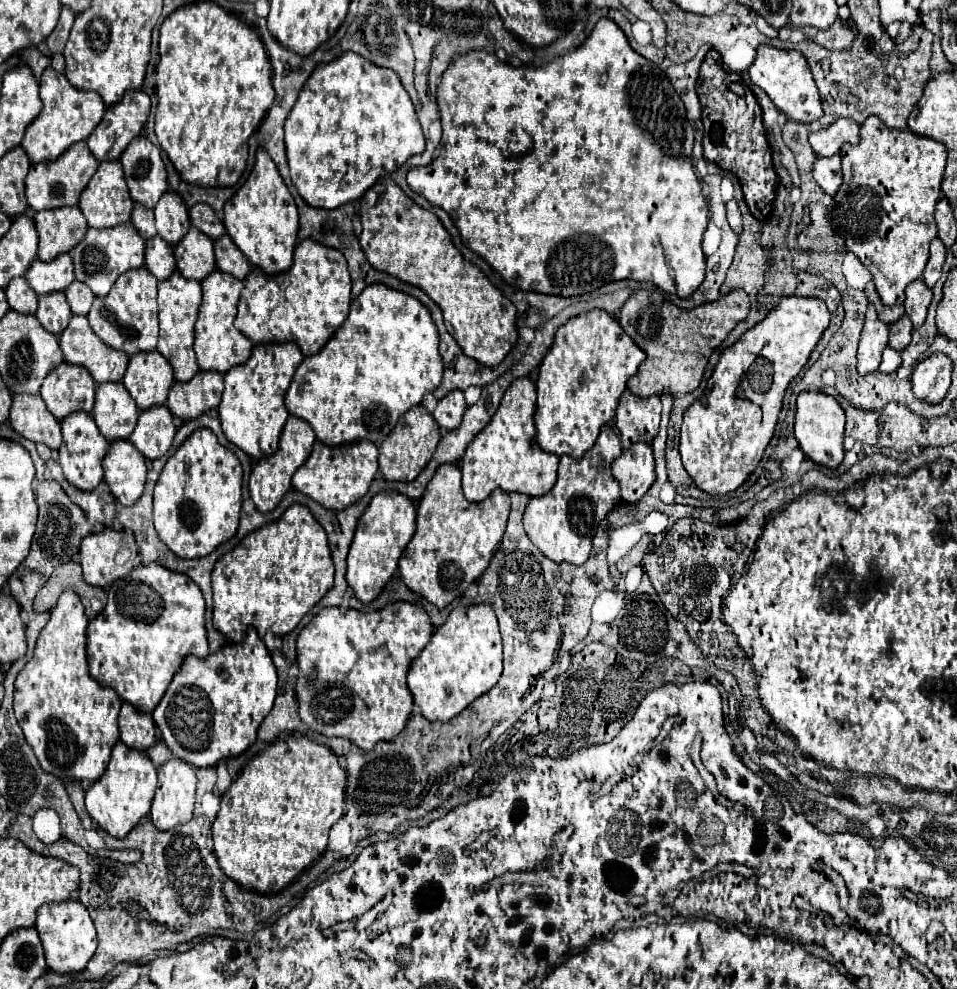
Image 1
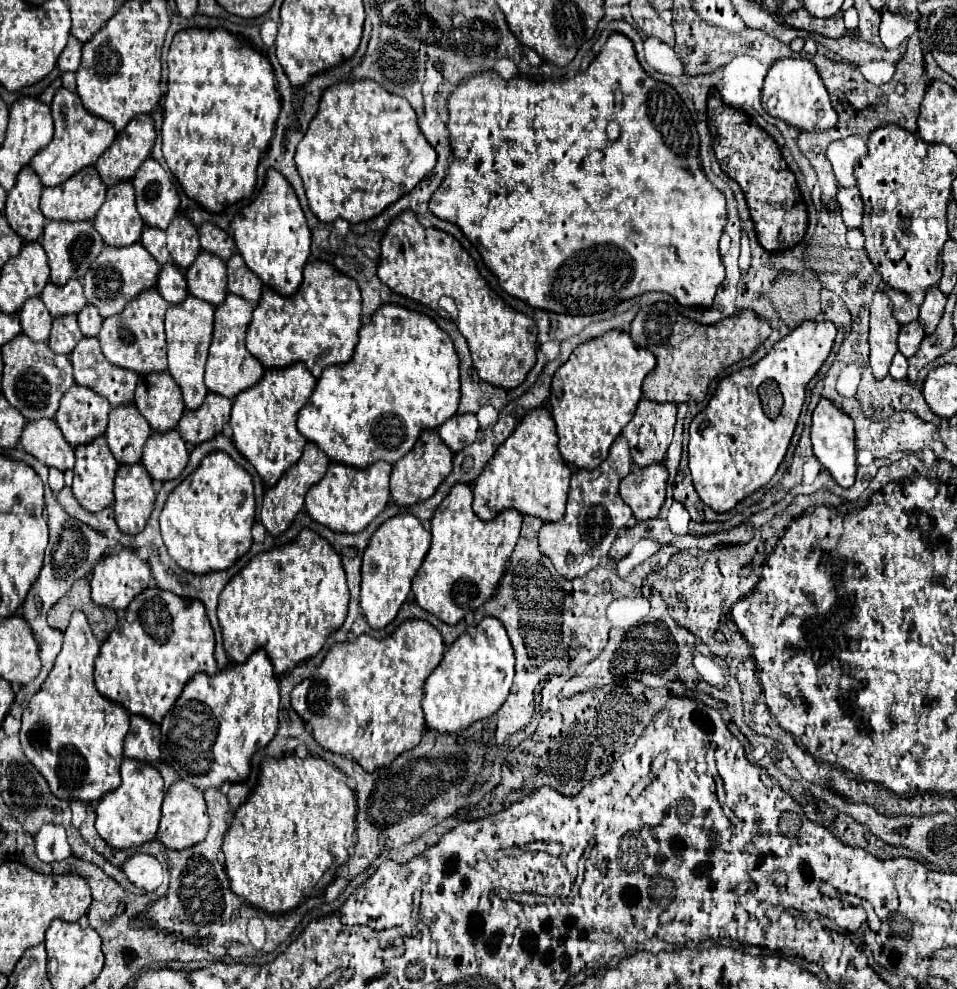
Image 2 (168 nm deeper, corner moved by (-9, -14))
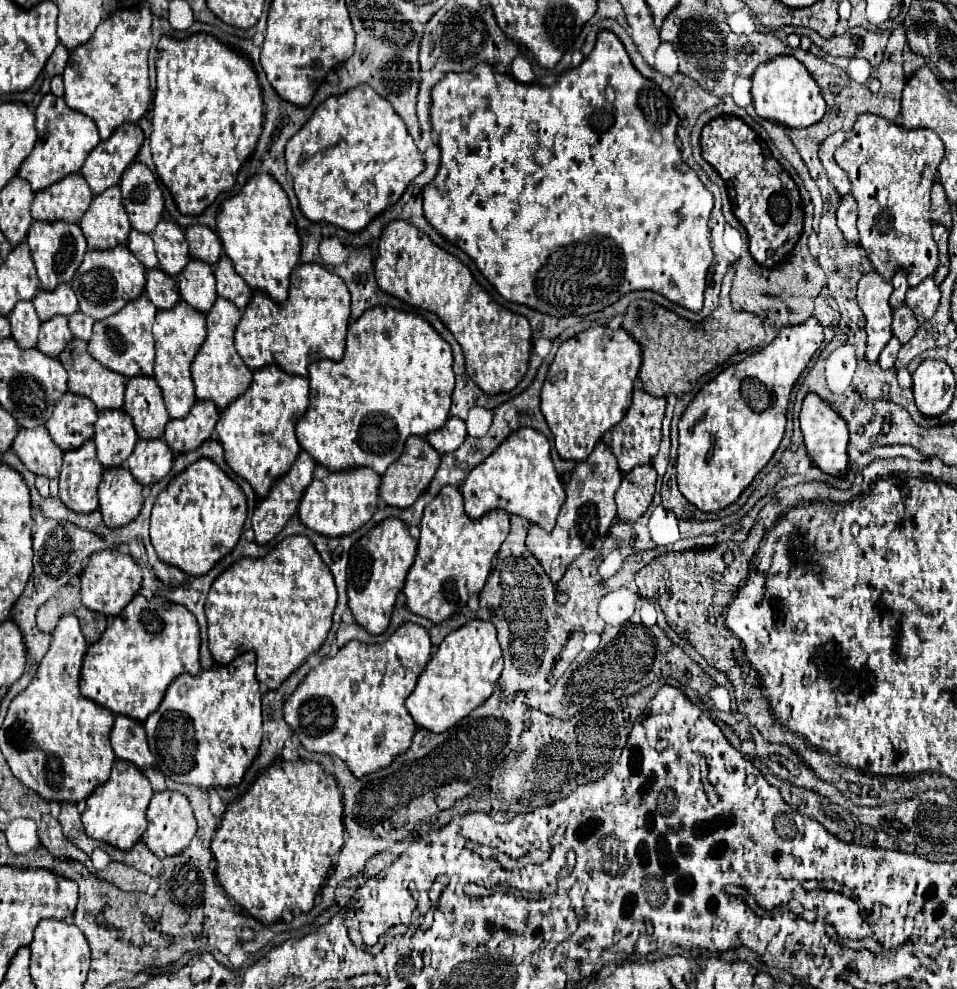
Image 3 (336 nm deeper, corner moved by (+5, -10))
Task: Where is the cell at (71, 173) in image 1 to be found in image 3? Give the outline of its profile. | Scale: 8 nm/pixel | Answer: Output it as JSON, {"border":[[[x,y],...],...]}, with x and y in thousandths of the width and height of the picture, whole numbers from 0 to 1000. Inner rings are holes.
{"border":[[[74,176],[37,196],[32,218],[41,224],[83,224],[93,210],[97,194],[85,176]]]}

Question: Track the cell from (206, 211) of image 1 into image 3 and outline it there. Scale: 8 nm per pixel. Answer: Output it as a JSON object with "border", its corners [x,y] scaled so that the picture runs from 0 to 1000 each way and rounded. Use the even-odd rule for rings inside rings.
{"border":[[[197,229],[193,233],[193,241],[197,245],[197,257],[216,267],[225,267],[231,259],[233,247],[229,239],[216,229]]]}

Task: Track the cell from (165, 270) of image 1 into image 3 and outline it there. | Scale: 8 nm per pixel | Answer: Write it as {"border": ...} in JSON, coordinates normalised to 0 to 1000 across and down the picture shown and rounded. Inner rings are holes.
{"border":[[[166,271],[154,275],[152,297],[164,309],[164,313],[177,313],[187,305],[187,295],[185,295],[183,283]]]}

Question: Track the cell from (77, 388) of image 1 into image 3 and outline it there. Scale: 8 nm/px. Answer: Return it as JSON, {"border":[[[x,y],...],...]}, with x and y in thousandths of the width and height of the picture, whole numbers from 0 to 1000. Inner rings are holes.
{"border":[[[68,396],[68,400],[57,408],[55,421],[49,425],[49,435],[55,447],[66,455],[80,455],[89,445],[97,443],[101,413],[93,402]]]}

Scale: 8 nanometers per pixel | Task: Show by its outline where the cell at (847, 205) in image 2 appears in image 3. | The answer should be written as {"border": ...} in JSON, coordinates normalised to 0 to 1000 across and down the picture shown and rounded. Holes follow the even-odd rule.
{"border":[[[889,196],[879,200],[879,208],[875,212],[875,226],[881,233],[885,245],[896,247],[896,204]]]}

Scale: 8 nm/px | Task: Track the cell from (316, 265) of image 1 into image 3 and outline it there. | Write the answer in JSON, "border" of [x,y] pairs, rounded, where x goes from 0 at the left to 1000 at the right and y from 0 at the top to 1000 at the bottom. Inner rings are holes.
{"border":[[[315,267],[304,277],[304,291],[302,301],[296,307],[285,305],[277,295],[266,295],[262,305],[258,307],[248,334],[246,334],[246,352],[256,366],[258,372],[269,374],[281,368],[289,368],[296,376],[302,376],[304,380],[317,380],[321,382],[321,370],[325,366],[344,362],[344,364],[356,364],[361,356],[361,338],[365,332],[365,293],[361,291],[358,283],[340,273],[335,267]]]}

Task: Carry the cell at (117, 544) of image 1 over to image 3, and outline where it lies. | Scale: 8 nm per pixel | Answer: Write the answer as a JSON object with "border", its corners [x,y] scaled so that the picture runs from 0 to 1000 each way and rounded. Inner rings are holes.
{"border":[[[106,556],[93,562],[91,572],[85,578],[85,605],[87,611],[106,621],[124,623],[126,615],[135,611],[135,607],[147,597],[147,574],[135,560],[126,560],[124,556]]]}

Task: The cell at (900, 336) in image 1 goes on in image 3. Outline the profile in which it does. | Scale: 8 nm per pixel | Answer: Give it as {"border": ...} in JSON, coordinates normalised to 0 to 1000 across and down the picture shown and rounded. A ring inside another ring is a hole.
{"border":[[[946,307],[933,315],[933,340],[937,340],[941,344],[941,348],[952,344],[958,330],[960,330],[958,322]]]}

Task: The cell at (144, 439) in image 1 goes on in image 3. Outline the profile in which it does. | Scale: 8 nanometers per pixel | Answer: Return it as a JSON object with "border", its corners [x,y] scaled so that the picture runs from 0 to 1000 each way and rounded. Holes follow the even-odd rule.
{"border":[[[145,445],[139,461],[133,465],[133,473],[143,487],[162,489],[170,485],[181,471],[181,457],[170,445]]]}

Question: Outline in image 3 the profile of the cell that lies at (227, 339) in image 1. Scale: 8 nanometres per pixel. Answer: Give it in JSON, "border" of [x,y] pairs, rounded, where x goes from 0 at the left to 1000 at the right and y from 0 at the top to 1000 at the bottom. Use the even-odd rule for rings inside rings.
{"border":[[[227,301],[227,305],[216,317],[216,342],[200,370],[206,404],[220,404],[229,415],[235,415],[243,404],[248,404],[248,400],[252,400],[252,396],[260,392],[264,382],[264,376],[254,368],[254,364],[250,362],[243,350],[243,336],[250,324],[252,324],[252,313],[243,309],[243,305],[235,301]]]}

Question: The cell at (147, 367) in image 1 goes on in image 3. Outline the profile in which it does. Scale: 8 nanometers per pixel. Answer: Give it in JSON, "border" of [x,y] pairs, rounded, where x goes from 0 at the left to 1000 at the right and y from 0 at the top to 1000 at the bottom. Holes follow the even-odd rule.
{"border":[[[143,380],[133,384],[129,415],[137,421],[145,443],[158,445],[170,441],[177,419],[170,408],[168,392],[160,380]]]}

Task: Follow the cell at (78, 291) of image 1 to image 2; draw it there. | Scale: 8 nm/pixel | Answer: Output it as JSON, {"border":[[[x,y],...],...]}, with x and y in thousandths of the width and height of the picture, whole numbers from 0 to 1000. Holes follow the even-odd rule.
{"border":[[[91,307],[91,311],[87,311],[87,315],[80,317],[83,322],[83,332],[87,336],[87,340],[101,340],[108,328],[108,320],[103,317],[103,313],[97,307]]]}

